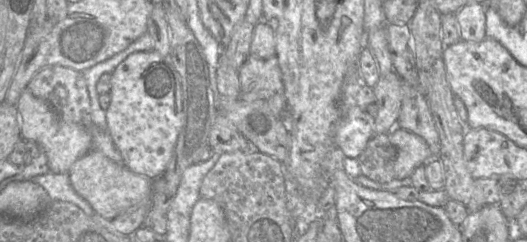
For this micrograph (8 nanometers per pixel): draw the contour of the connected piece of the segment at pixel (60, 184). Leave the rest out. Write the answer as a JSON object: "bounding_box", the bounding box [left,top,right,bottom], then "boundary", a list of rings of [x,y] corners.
{"bounding_box":[31,171,95,216],"boundary":[[[49,171],[44,175],[34,177],[31,182],[40,185],[51,201],[70,202],[89,216],[95,214],[91,205],[74,190],[67,174],[55,174]]]}

